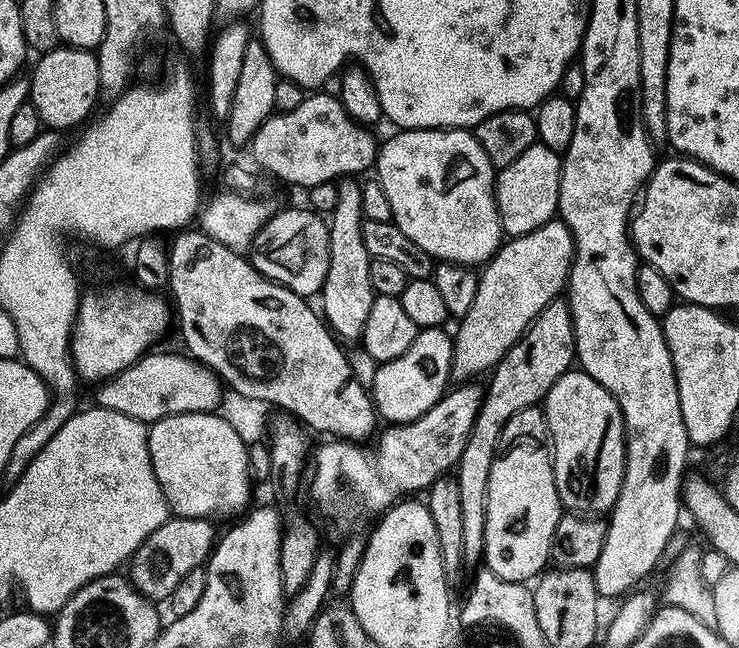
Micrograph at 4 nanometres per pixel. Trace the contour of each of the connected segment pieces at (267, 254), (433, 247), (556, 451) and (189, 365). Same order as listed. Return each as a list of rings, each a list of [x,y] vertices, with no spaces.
[[[288,208],[271,217],[257,234],[254,247],[250,252],[252,265],[268,280],[281,284],[286,290],[305,298],[319,297],[326,286],[326,278],[330,271],[331,230],[327,219],[319,211],[311,212],[308,208]]]
[[[400,130],[378,152],[378,183],[393,208],[393,221],[436,262],[484,266],[500,251],[506,237],[496,205],[497,169],[468,130]]]
[[[582,370],[557,375],[542,401],[561,505],[585,518],[608,518],[622,494],[628,445],[618,402]]]
[[[144,356],[124,372],[101,383],[95,403],[149,426],[171,416],[189,416],[192,412],[215,413],[220,404],[221,381],[199,359],[184,356]]]

